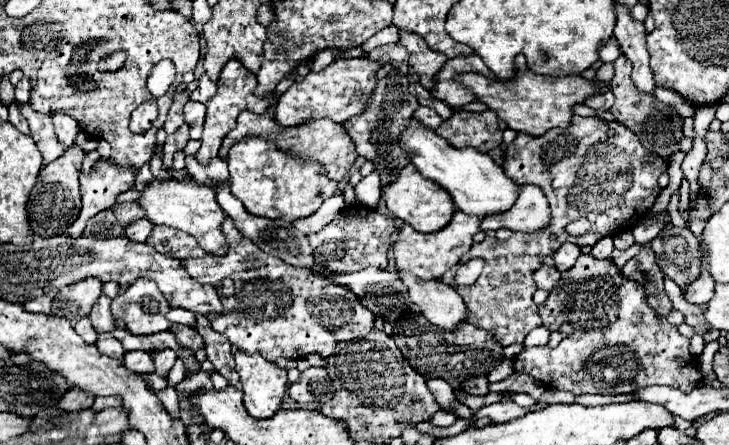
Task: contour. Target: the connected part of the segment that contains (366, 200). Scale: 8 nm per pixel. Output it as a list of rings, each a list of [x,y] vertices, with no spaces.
[[[371,172],[371,174],[369,174],[367,178],[363,178],[361,182],[365,182],[365,184],[357,184],[357,188],[355,188],[361,204],[365,204],[365,206],[369,206],[369,208],[377,206],[377,202],[379,202],[382,194],[379,174],[377,174],[377,172]]]

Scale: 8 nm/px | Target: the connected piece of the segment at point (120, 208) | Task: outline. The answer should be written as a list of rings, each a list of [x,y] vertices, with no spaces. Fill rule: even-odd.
[[[123,202],[123,204],[117,204],[113,208],[117,220],[127,226],[131,220],[139,220],[139,218],[145,218],[145,210],[137,204],[137,202]]]

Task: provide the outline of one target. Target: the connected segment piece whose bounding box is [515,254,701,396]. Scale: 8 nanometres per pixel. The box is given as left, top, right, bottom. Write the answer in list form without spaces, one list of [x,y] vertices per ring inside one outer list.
[[[583,254],[575,268],[561,274],[557,288],[539,306],[539,316],[547,330],[557,330],[565,340],[557,348],[537,346],[527,348],[515,358],[515,372],[533,376],[537,382],[565,390],[575,396],[579,394],[627,394],[645,386],[665,384],[679,388],[681,392],[691,392],[701,384],[701,374],[697,370],[697,360],[689,354],[689,338],[681,336],[679,330],[657,318],[653,308],[645,304],[645,290],[633,280],[625,280],[619,268],[611,260],[593,260],[591,254]]]

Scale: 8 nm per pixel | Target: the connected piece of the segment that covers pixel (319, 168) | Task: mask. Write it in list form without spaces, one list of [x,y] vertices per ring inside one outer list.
[[[261,136],[243,138],[233,144],[227,154],[227,164],[231,174],[231,192],[253,216],[293,222],[317,212],[323,200],[337,192],[337,182],[325,176],[323,164],[303,156],[291,156]]]

